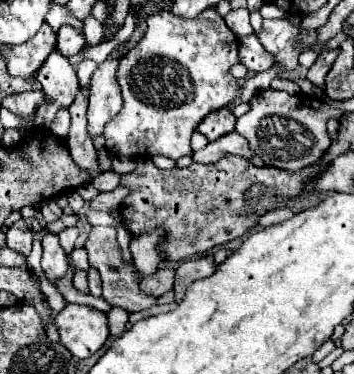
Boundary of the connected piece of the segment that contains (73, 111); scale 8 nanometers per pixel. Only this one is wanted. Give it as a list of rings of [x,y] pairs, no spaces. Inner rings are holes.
[[[80,87],[78,97],[68,107],[68,113],[72,117],[70,133],[66,137],[68,149],[72,159],[84,167],[92,177],[98,175],[98,161],[96,161],[96,149],[92,145],[92,139],[86,129],[86,109],[88,109],[88,89]]]

